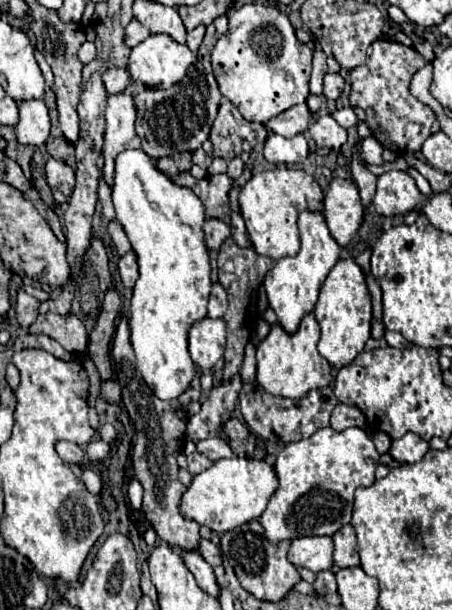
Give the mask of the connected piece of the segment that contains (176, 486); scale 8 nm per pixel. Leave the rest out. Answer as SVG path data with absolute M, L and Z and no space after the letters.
M123 315L111 347L115 379L123 389L123 405L135 425L135 441L133 441L133 469L135 477L143 485L143 513L157 531L157 535L173 545L175 549L197 549L199 543L199 523L181 515L181 497L187 491L183 483L177 479L177 455L183 451L185 443L185 425L187 413L181 403L175 401L161 401L153 395L153 391L145 385L143 377L135 367L135 353L129 339L129 323Z

